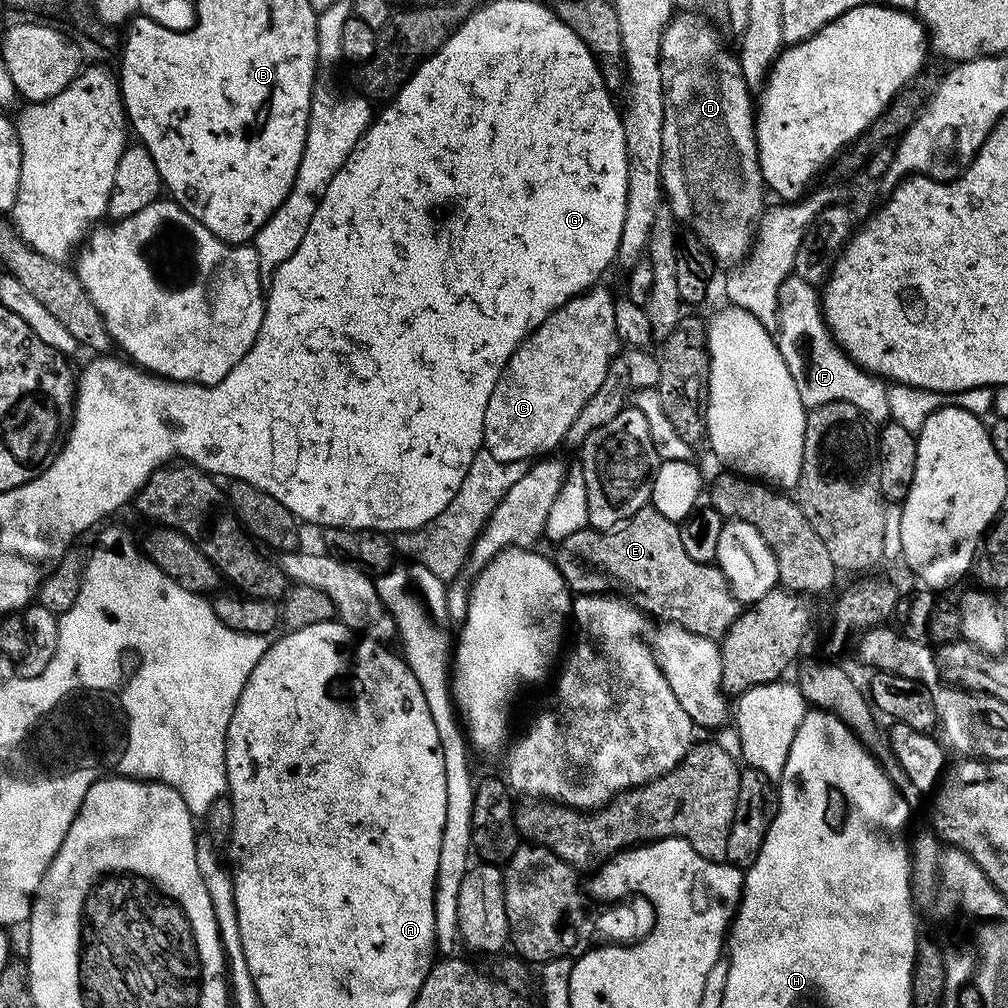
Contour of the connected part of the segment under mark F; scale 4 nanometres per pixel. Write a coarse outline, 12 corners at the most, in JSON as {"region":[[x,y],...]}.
{"region":[[815,285],[779,287],[776,341],[811,410],[850,402],[878,426],[887,383],[841,351]]}

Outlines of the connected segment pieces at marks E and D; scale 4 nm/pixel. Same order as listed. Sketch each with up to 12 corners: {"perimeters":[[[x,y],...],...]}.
{"perimeters":[[[646,506],[559,541],[573,593],[619,594],[714,641],[742,605]],[[695,11],[662,34],[660,187],[717,265],[766,211],[753,93]]]}

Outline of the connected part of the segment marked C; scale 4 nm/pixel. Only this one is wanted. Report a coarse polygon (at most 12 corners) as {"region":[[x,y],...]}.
{"region":[[593,286],[514,350],[490,402],[498,462],[544,458],[606,378],[616,300]]}

